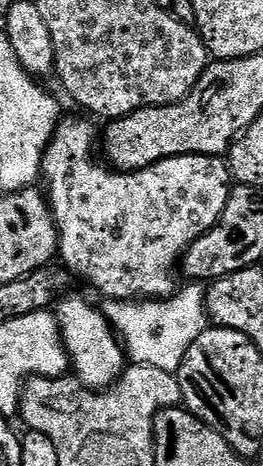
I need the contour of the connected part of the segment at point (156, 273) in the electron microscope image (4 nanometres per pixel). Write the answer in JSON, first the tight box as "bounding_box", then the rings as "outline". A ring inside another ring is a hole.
{"bounding_box":[41,115,233,301],"outline":[[[75,115],[69,116],[68,119],[67,116],[60,118],[58,125],[55,126],[53,137],[47,146],[47,151],[43,155],[41,179],[44,184],[47,182],[45,194],[51,204],[51,215],[55,218],[55,228],[59,230],[57,255],[60,260],[63,258],[64,264],[62,263],[62,266],[76,276],[79,274],[85,282],[92,283],[104,295],[104,300],[107,301],[117,299],[162,299],[168,295],[176,294],[175,271],[177,275],[177,264],[182,260],[184,253],[191,248],[191,243],[197,241],[197,237],[201,237],[206,233],[223,216],[227,199],[231,196],[233,176],[228,164],[222,158],[214,155],[174,155],[172,159],[162,159],[153,165],[143,167],[140,171],[116,171],[107,165],[98,167],[95,164],[97,131],[95,135],[95,127],[90,123],[92,120],[90,118],[87,119],[78,119]]]}

